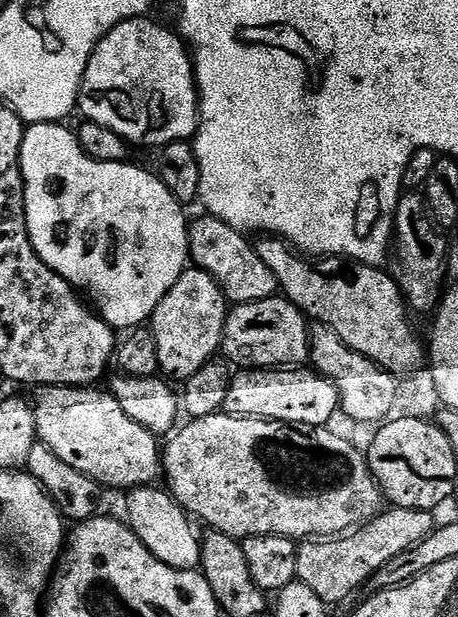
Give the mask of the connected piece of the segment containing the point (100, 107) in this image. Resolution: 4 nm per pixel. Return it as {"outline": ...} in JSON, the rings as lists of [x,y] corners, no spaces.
{"outline":[[[151,17],[126,19],[124,23],[118,23],[91,52],[91,60],[87,62],[87,68],[77,92],[77,107],[80,112],[83,110],[82,118],[97,125],[105,125],[105,129],[113,129],[113,133],[117,133],[129,145],[135,146],[136,143],[139,147],[158,149],[164,147],[167,143],[181,143],[190,140],[199,130],[199,93],[195,86],[195,68],[187,44],[172,28],[171,31],[167,27],[162,27],[159,23],[154,23]]]}

